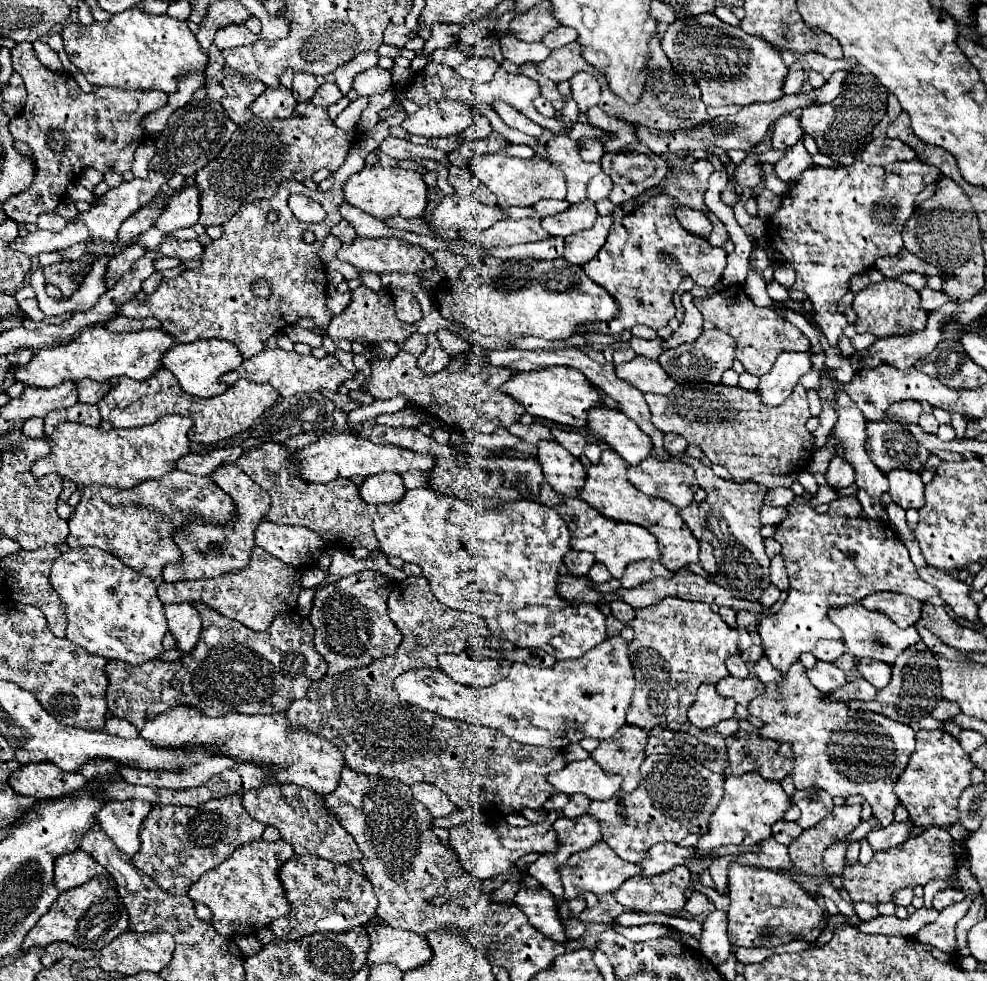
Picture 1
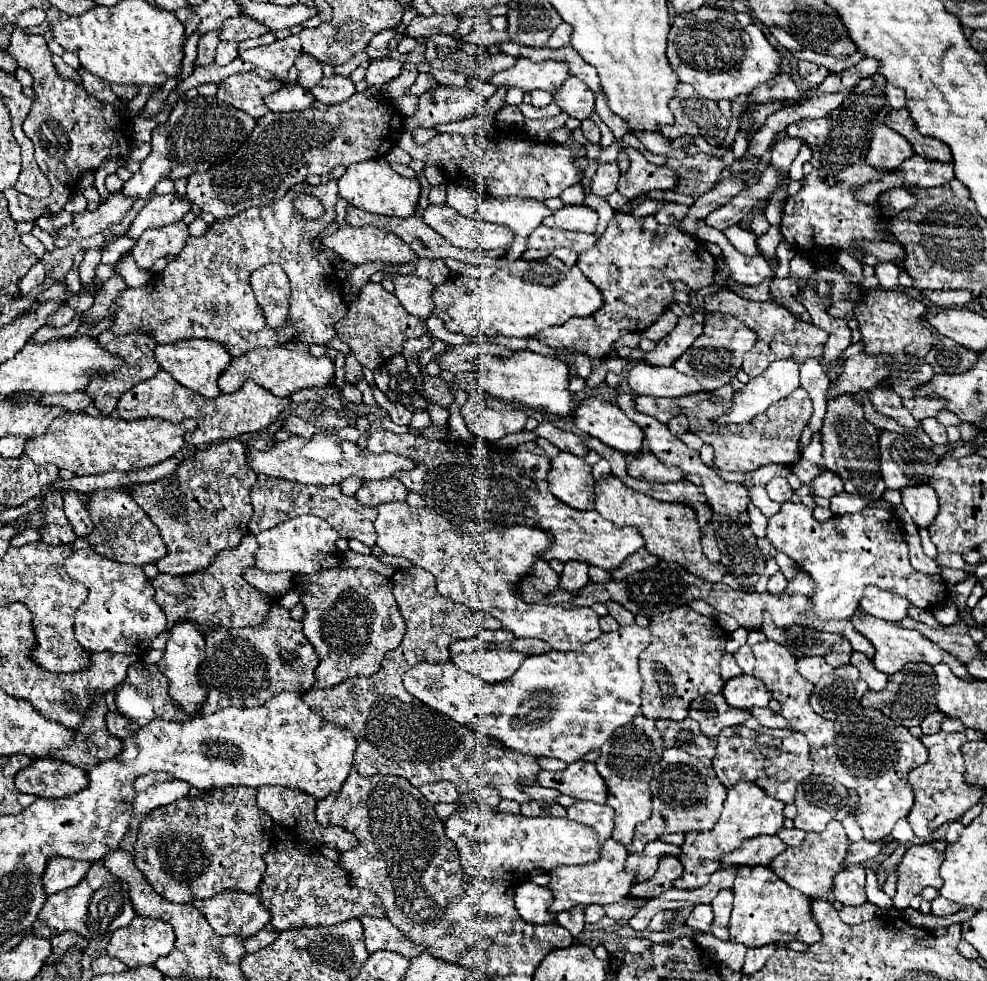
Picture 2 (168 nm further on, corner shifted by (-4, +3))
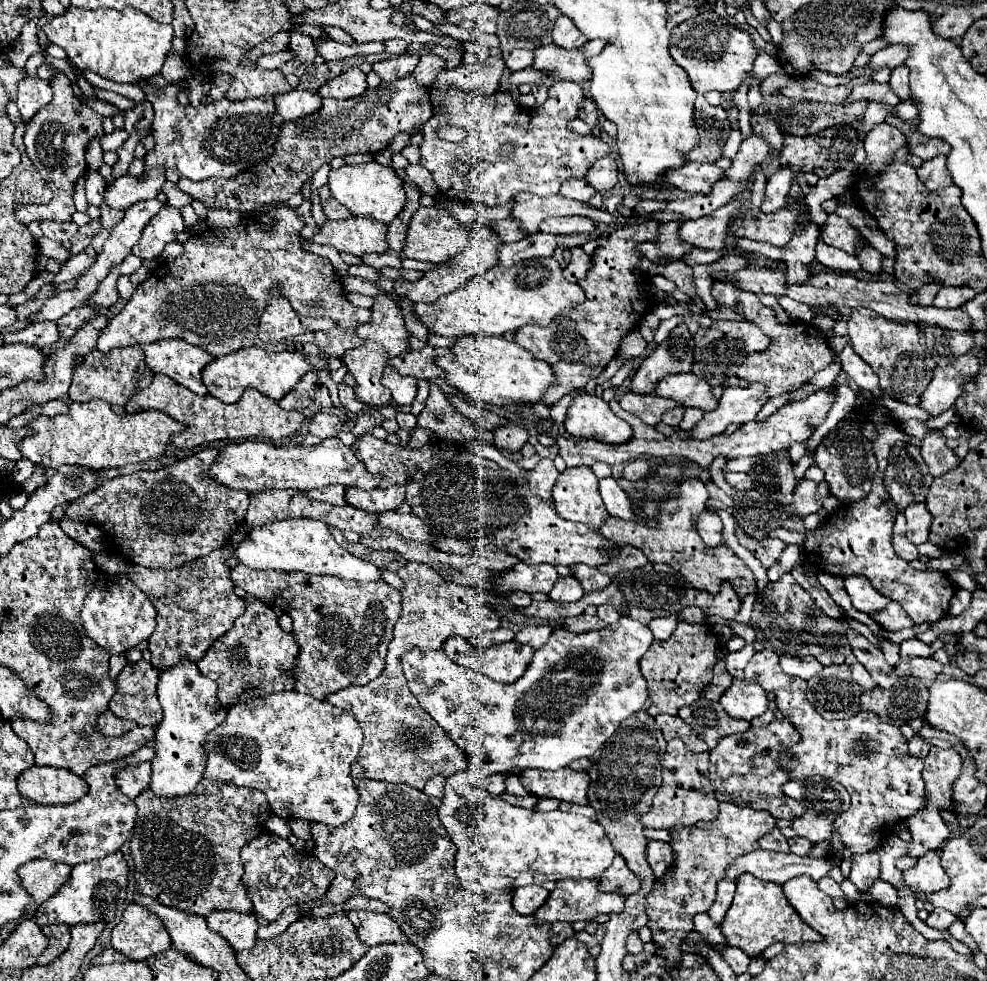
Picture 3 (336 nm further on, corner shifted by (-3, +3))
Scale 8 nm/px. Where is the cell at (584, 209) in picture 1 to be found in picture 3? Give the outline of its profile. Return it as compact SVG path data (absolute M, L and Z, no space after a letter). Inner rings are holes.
M567 216L567 218L545 218L539 226L545 234L573 234L573 232L591 232L595 230L595 222L581 218L581 216Z

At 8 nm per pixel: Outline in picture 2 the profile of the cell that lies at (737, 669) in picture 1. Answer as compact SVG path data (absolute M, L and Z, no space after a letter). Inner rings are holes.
M728 652L722 656L722 662L720 662L720 674L722 674L722 678L724 678L724 680L728 680L728 678L732 678L732 676L742 674L742 668L738 668L738 664L736 664L734 656L732 656L732 654L728 654Z

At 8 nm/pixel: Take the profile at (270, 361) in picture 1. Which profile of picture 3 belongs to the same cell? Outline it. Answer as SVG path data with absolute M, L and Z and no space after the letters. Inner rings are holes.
M243 348L237 350L235 354L225 354L219 358L213 358L205 368L203 368L203 384L207 386L209 394L223 400L225 404L237 402L247 388L255 388L261 394L281 400L287 392L293 390L293 386L299 382L299 378L311 370L307 364L305 356L301 352L279 352L279 354L269 354L263 348Z

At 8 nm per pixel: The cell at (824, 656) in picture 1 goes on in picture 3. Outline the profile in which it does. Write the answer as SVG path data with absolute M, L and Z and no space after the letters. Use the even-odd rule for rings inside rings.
M783 574L777 582L765 588L763 594L757 594L757 602L751 614L751 626L757 632L757 640L765 648L773 648L779 656L805 656L819 654L823 650L837 650L849 654L851 646L839 620L829 618L821 610L813 610L815 604L811 596L793 580L791 574Z

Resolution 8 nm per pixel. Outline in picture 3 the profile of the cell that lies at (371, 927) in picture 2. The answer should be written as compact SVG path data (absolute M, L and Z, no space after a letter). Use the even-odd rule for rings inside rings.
M351 910L347 912L349 920L357 928L359 938L367 946L385 944L385 942L405 942L409 940L407 934L395 924L395 920L389 914L375 914L367 910Z

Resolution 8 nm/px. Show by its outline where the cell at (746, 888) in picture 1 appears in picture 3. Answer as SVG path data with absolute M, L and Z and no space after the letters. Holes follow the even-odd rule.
M743 874L737 878L737 892L735 892L731 908L727 910L721 922L721 932L727 938L729 946L741 948L751 958L761 954L773 942L789 944L789 942L821 942L823 940L819 932L815 932L811 926L807 926L799 918L795 908L787 902L779 884L759 880L751 874Z

